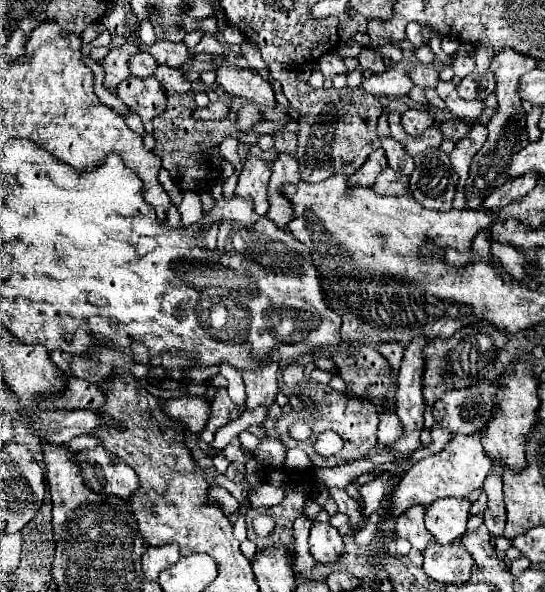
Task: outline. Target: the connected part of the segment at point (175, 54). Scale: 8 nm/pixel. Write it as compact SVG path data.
M155 41L153 45L139 43L139 49L153 55L159 65L167 67L181 67L185 59L191 59L185 43L171 43L171 41Z

